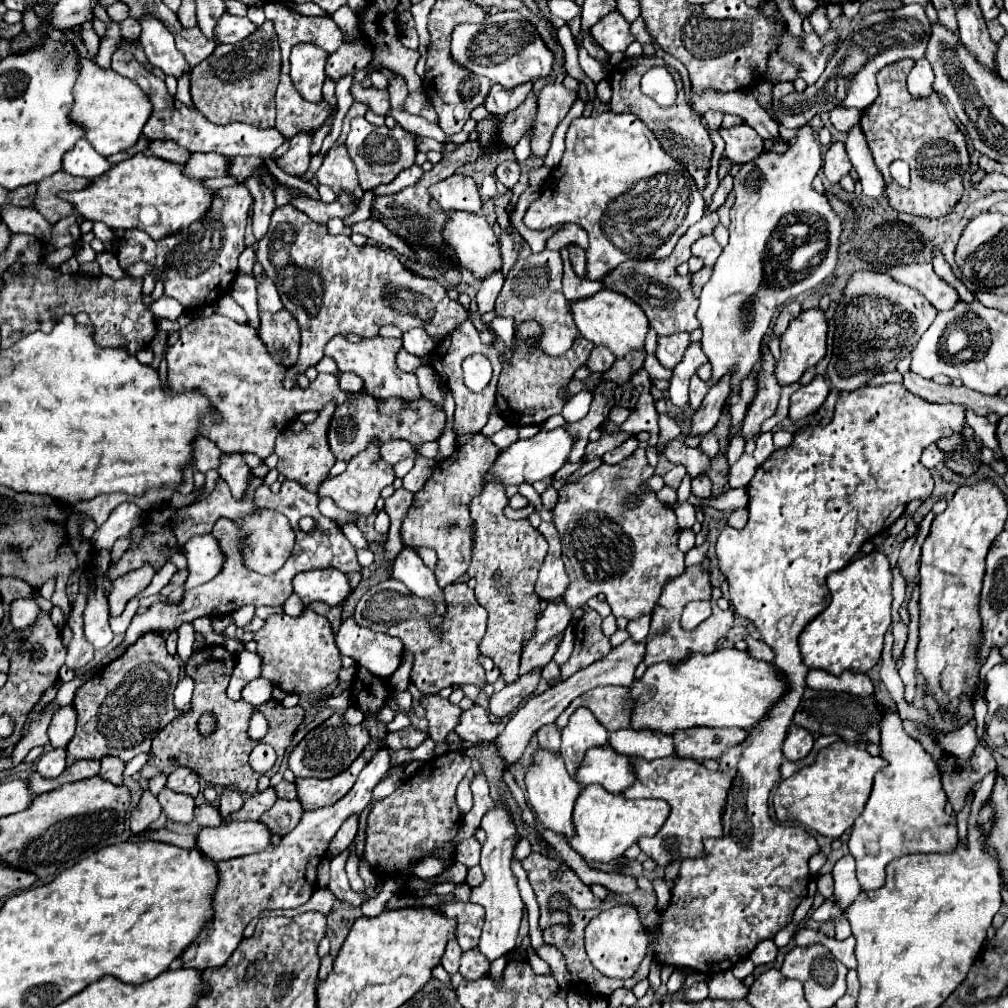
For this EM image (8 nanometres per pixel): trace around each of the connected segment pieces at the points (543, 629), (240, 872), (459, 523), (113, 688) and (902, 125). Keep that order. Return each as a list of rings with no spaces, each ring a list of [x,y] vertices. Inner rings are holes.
[[[637,448],[627,460],[613,466],[601,464],[597,470],[559,490],[553,524],[561,534],[563,562],[571,584],[563,594],[565,602],[549,604],[537,620],[535,634],[523,642],[521,674],[539,670],[553,658],[561,634],[571,622],[571,612],[591,596],[605,594],[615,616],[635,620],[651,614],[661,588],[685,572],[685,554],[677,548],[681,528],[675,512],[643,486],[651,474],[653,466],[647,462],[645,450]],[[634,494],[640,498],[639,506],[629,510],[625,508],[625,500]]]
[[[381,748],[373,756],[373,760],[361,770],[349,794],[343,796],[339,802],[327,808],[319,808],[315,812],[305,812],[301,822],[289,834],[281,836],[279,842],[271,842],[269,848],[265,848],[263,852],[239,856],[215,864],[219,872],[219,884],[213,896],[215,914],[209,926],[205,924],[197,940],[189,944],[181,954],[181,966],[195,968],[195,970],[219,968],[235,952],[237,944],[243,940],[245,926],[255,916],[259,916],[259,912],[277,910],[277,908],[297,908],[305,904],[317,886],[317,866],[325,858],[331,838],[351,814],[361,812],[369,804],[373,786],[391,768],[389,762],[391,762],[389,752]]]
[[[475,434],[461,448],[457,446],[449,458],[437,462],[425,486],[413,494],[413,506],[407,510],[401,524],[403,542],[407,546],[425,546],[437,552],[437,566],[433,572],[441,588],[457,582],[459,576],[467,572],[473,550],[473,522],[469,518],[469,502],[481,492],[483,472],[491,468],[499,452],[501,450],[487,436]]]
[[[147,632],[147,634],[143,634],[133,646],[129,646],[129,648],[125,650],[123,656],[119,656],[117,660],[113,660],[111,664],[107,664],[105,668],[101,668],[91,680],[87,680],[87,682],[77,690],[75,700],[73,700],[73,706],[75,706],[75,712],[77,712],[77,732],[75,732],[73,740],[71,740],[69,746],[67,746],[67,766],[71,766],[71,764],[77,762],[77,760],[101,760],[101,758],[105,758],[105,756],[115,756],[115,758],[119,758],[119,760],[123,760],[123,762],[129,762],[129,760],[135,758],[137,754],[147,754],[149,748],[151,748],[153,738],[155,738],[169,722],[173,722],[175,718],[179,718],[179,716],[191,712],[191,704],[187,704],[187,708],[183,708],[183,710],[177,710],[175,704],[173,704],[173,690],[175,690],[177,682],[179,682],[179,660],[167,652],[165,636],[163,636],[161,632]]]
[[[899,60],[889,64],[879,72],[879,96],[877,100],[865,108],[861,114],[861,130],[867,138],[867,144],[873,152],[875,164],[885,178],[887,198],[891,208],[897,212],[907,212],[925,218],[941,218],[947,216],[953,206],[963,196],[963,174],[969,170],[969,152],[965,146],[963,132],[955,126],[949,118],[945,104],[937,94],[927,98],[913,98],[907,92],[905,80],[911,68],[915,66],[913,60]],[[895,160],[903,160],[911,168],[911,186],[899,186],[891,174],[889,166]]]

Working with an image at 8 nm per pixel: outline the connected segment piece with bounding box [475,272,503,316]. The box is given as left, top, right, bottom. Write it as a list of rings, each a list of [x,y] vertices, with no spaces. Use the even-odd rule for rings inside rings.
[[[495,272],[493,276],[489,276],[489,278],[481,284],[481,288],[479,288],[477,296],[475,296],[481,316],[487,314],[487,312],[491,312],[491,310],[495,308],[495,300],[497,300],[497,296],[499,296],[499,292],[501,292],[501,286],[503,286],[503,276],[501,276],[501,272]]]

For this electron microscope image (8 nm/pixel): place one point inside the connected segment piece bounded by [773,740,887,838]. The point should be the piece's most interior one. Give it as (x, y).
(840, 779)

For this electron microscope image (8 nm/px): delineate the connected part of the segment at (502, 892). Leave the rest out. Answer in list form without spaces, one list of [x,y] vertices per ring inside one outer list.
[[[501,798],[499,804],[495,804],[481,820],[481,828],[487,834],[485,844],[483,844],[483,852],[481,852],[481,868],[485,872],[485,880],[483,880],[483,884],[471,888],[471,898],[469,898],[471,902],[477,902],[479,906],[483,906],[487,912],[483,934],[479,940],[479,950],[481,950],[481,954],[485,954],[485,958],[489,962],[501,958],[503,954],[509,954],[509,950],[515,948],[519,924],[523,918],[523,900],[519,896],[517,878],[511,872],[511,856],[513,856],[513,850],[519,842],[515,836],[517,828],[513,824],[513,816],[509,812],[509,806],[503,802],[505,802],[505,798]]]

